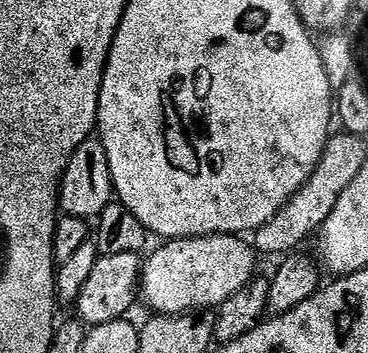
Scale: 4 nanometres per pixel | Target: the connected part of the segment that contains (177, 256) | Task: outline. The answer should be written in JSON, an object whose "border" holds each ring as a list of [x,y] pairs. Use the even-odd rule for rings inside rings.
{"border":[[[209,234],[205,238],[179,238],[176,240],[166,241],[161,244],[161,247],[154,252],[150,258],[144,259],[141,273],[139,275],[139,294],[145,297],[147,305],[161,316],[189,316],[194,312],[209,312],[209,309],[220,308],[229,297],[235,296],[237,292],[243,289],[246,285],[254,281],[255,275],[253,275],[253,258],[255,259],[254,251],[251,249],[248,241],[242,240],[240,237],[224,234]]]}

